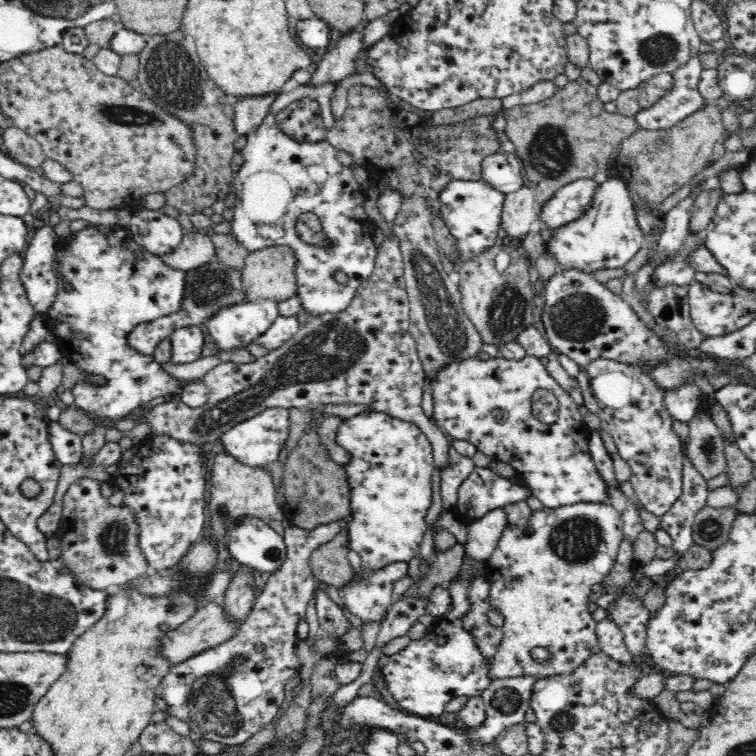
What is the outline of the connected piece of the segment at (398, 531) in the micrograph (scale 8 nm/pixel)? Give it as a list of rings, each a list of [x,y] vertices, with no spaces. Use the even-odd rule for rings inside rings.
[[[365,411],[361,412],[351,418],[347,418],[339,424],[336,441],[338,446],[342,446],[346,452],[350,453],[351,460],[346,463],[343,468],[347,474],[347,482],[350,486],[350,503],[351,503],[351,514],[352,520],[350,520],[349,530],[349,541],[350,549],[356,551],[360,557],[362,557],[362,565],[366,570],[377,571],[384,566],[406,562],[409,563],[415,555],[419,552],[420,542],[427,532],[427,525],[425,522],[428,509],[432,503],[432,473],[435,472],[435,462],[433,459],[433,448],[431,442],[427,438],[421,428],[418,428],[418,424],[408,422],[407,420],[400,420],[386,414],[385,412],[378,411]]]

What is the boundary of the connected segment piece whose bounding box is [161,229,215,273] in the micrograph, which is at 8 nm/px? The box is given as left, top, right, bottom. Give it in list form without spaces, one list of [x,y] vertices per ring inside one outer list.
[[[195,229],[190,230],[183,236],[182,242],[175,248],[172,254],[164,254],[161,256],[162,262],[168,263],[170,268],[176,268],[184,271],[185,273],[192,268],[198,268],[198,266],[204,266],[208,262],[215,258],[215,246],[212,239],[208,235],[202,235]]]

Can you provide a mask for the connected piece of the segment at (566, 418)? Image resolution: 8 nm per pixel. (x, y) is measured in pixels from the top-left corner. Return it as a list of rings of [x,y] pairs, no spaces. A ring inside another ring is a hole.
[[[526,355],[522,360],[508,360],[504,357],[494,357],[481,360],[478,357],[460,360],[446,364],[434,376],[434,381],[428,381],[433,396],[433,418],[435,425],[440,427],[450,438],[467,440],[477,450],[495,460],[512,465],[517,477],[532,489],[536,497],[546,508],[560,508],[577,503],[610,504],[610,493],[605,480],[601,479],[597,464],[589,449],[590,429],[578,412],[579,405],[550,376],[542,361]],[[538,389],[552,391],[559,402],[560,416],[554,424],[544,424],[534,416],[531,409],[531,396]]]

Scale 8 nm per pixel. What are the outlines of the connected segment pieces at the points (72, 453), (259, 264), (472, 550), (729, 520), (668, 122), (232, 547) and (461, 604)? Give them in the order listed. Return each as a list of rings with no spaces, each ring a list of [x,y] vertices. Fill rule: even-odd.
[[[49,421],[49,439],[54,456],[60,464],[79,466],[83,456],[81,436],[62,428],[58,421]]]
[[[268,246],[256,252],[250,252],[245,260],[245,265],[240,270],[241,280],[244,283],[245,300],[256,302],[258,300],[275,300],[282,302],[297,294],[298,282],[295,275],[296,257],[289,246]]]
[[[495,509],[480,520],[472,521],[470,525],[466,525],[469,534],[466,544],[463,544],[465,555],[481,564],[488,561],[508,524],[505,511]]]
[[[707,505],[695,517],[693,542],[714,551],[722,546],[730,534],[738,510],[732,508],[714,508]]]
[[[698,55],[676,68],[671,74],[674,86],[658,102],[635,114],[639,128],[651,133],[665,130],[704,108],[706,100],[699,91],[702,72]]]
[[[245,517],[227,533],[228,550],[242,566],[261,577],[274,573],[287,558],[284,538],[268,522]]]
[[[461,578],[452,580],[447,584],[450,596],[453,600],[453,609],[439,618],[439,621],[430,626],[426,636],[422,640],[411,640],[406,648],[389,656],[388,663],[381,669],[385,687],[391,697],[396,700],[399,710],[406,714],[418,715],[420,717],[436,719],[442,712],[444,706],[456,698],[456,696],[475,697],[481,694],[490,686],[492,680],[489,677],[489,664],[492,658],[482,656],[474,637],[466,632],[464,626],[464,615],[470,610],[469,582],[472,578]]]

